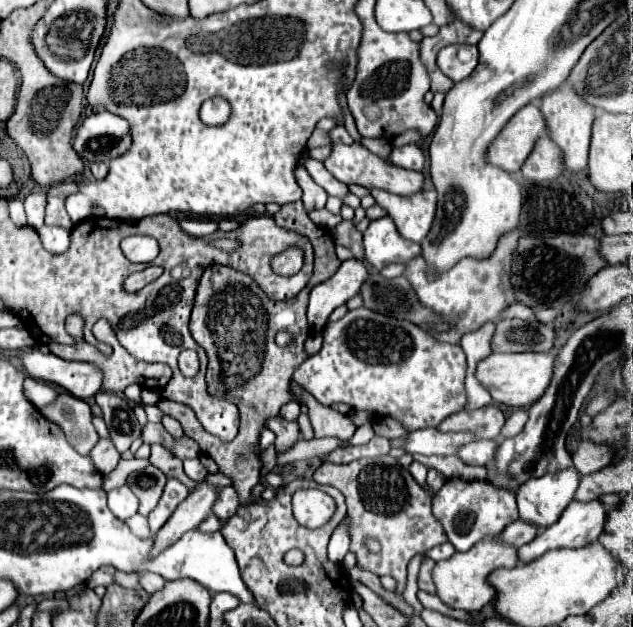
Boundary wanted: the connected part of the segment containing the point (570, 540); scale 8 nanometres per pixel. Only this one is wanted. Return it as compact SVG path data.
M601 499L587 501L587 503L573 501L573 503L569 503L567 511L563 511L559 523L553 523L551 527L547 527L545 531L541 531L531 543L519 547L519 561L537 559L545 551L557 549L557 547L583 547L583 545L589 545L589 543L597 541L599 535L603 533L605 521L607 521L607 509L605 509L605 505L603 505Z

